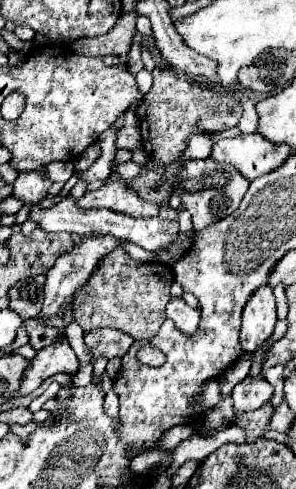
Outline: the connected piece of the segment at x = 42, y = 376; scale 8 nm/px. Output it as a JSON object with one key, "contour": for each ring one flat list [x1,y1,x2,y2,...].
{"contour":[[58,340,52,346,46,346,44,350,40,350,32,360,30,360,30,370,26,370,20,388,18,388,18,396,28,396,34,390,40,388,40,384,58,374,58,372,70,372,74,374,78,370,78,358,74,354,74,350,70,348,68,342]]}

